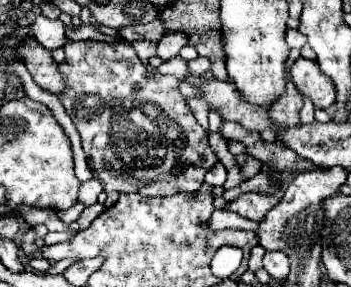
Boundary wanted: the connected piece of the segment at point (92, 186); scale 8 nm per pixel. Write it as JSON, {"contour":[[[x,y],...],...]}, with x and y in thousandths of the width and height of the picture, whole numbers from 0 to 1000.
{"contour":[[[262,624],[262,631],[236,634],[222,666],[222,700],[251,721],[251,714],[268,714],[279,700],[279,679],[291,672],[291,638],[279,624]]]}

